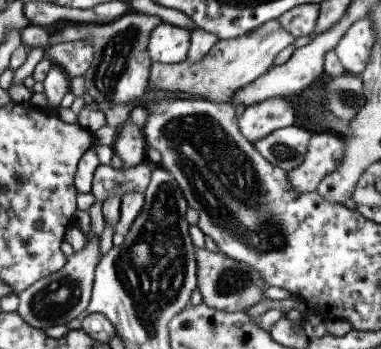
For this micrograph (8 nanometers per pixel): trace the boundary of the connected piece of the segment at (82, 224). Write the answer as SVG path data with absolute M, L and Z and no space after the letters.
M79 209L75 213L75 223L85 235L87 245L67 257L67 262L60 271L39 279L19 293L17 312L23 321L27 321L32 327L44 330L47 327L56 327L56 325L67 325L75 317L84 315L91 300L95 269L102 257L99 250L100 237L91 231L91 217L88 211Z

